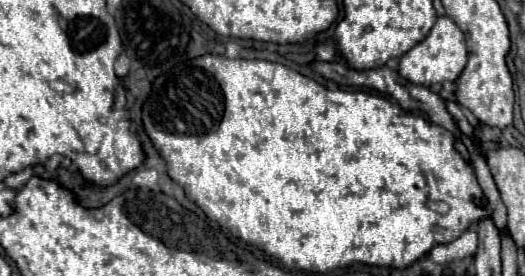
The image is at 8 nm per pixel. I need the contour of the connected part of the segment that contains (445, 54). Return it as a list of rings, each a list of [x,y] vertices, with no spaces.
[[[440,16],[436,24],[432,26],[430,34],[416,44],[412,50],[408,50],[398,64],[400,76],[406,80],[420,84],[420,86],[432,86],[432,84],[444,84],[444,82],[456,82],[458,74],[462,74],[464,66],[468,62],[468,46],[466,46],[466,36],[454,22],[450,22],[448,16]]]

